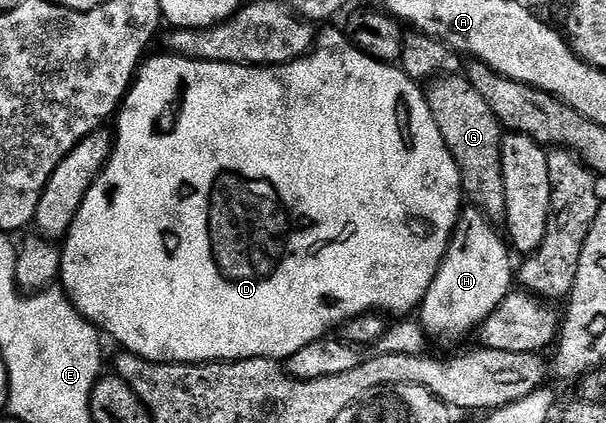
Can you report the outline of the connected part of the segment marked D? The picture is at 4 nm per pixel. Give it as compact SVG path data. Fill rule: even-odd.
M327 28L320 31L315 37L313 50L306 56L297 58L288 64L271 64L268 68L252 68L250 64L226 64L225 62L205 62L204 60L190 60L184 56L162 54L144 59L140 63L135 79L131 81L131 88L123 99L117 113L119 120L119 136L114 141L111 156L103 171L99 173L93 186L85 194L85 202L81 202L81 210L77 210L77 218L73 218L73 226L61 244L60 272L58 279L63 282L62 291L68 300L72 301L79 314L89 323L95 325L100 333L112 336L120 345L120 349L132 352L155 364L210 364L212 362L226 362L229 360L252 360L265 358L286 362L297 350L309 346L309 342L317 342L328 334L334 333L339 325L353 319L354 316L364 316L367 312L386 314L391 318L403 318L411 311L418 309L423 303L429 286L433 286L433 278L437 278L437 270L447 253L451 235L459 221L459 213L465 207L463 183L457 162L449 154L449 146L445 146L445 138L441 138L441 130L437 130L437 122L431 113L424 89L414 80L410 80L403 73L402 67L395 64L382 64L369 54L365 54L359 47L351 43L342 31Z

